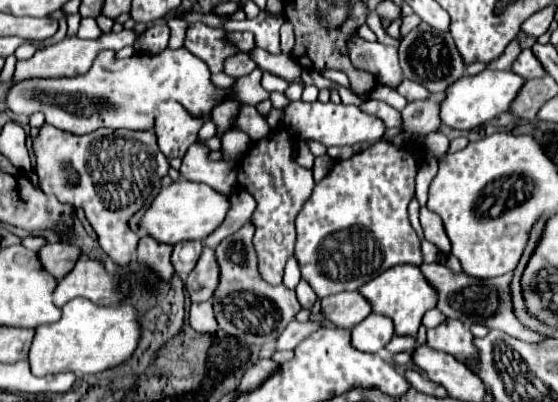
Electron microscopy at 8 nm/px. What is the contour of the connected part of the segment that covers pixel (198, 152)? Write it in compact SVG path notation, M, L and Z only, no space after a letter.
M196 140L187 150L182 158L180 173L185 178L193 182L202 182L212 186L214 190L230 196L238 188L238 164L236 162L212 162L208 158L210 148L202 142Z

